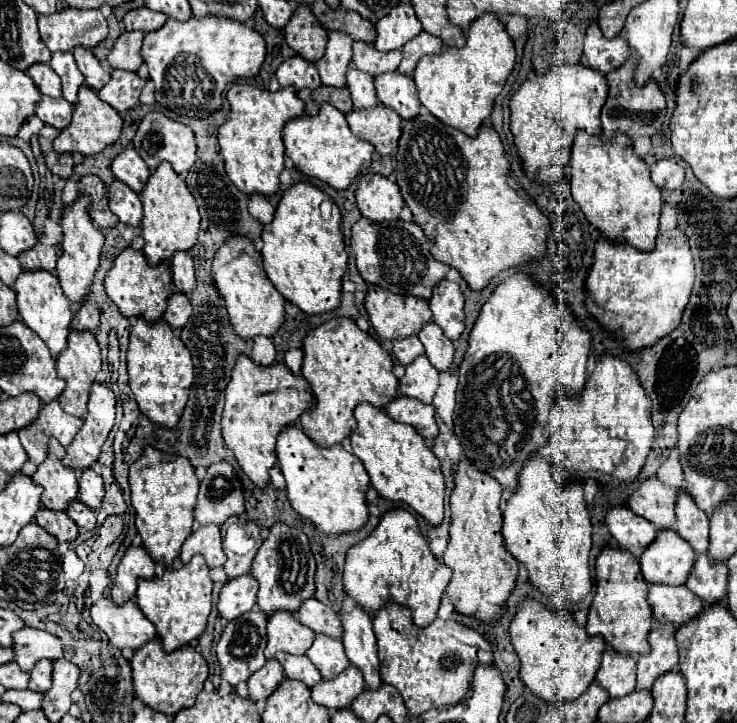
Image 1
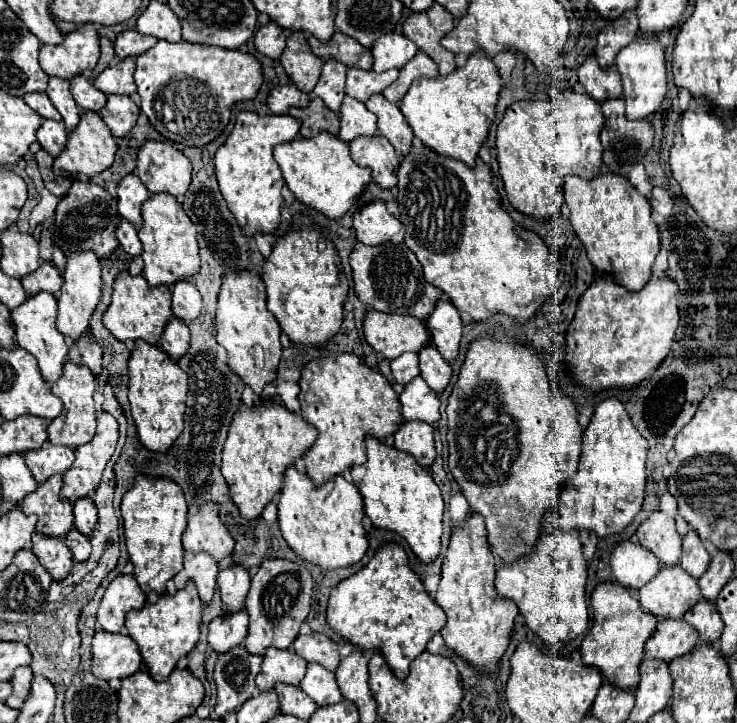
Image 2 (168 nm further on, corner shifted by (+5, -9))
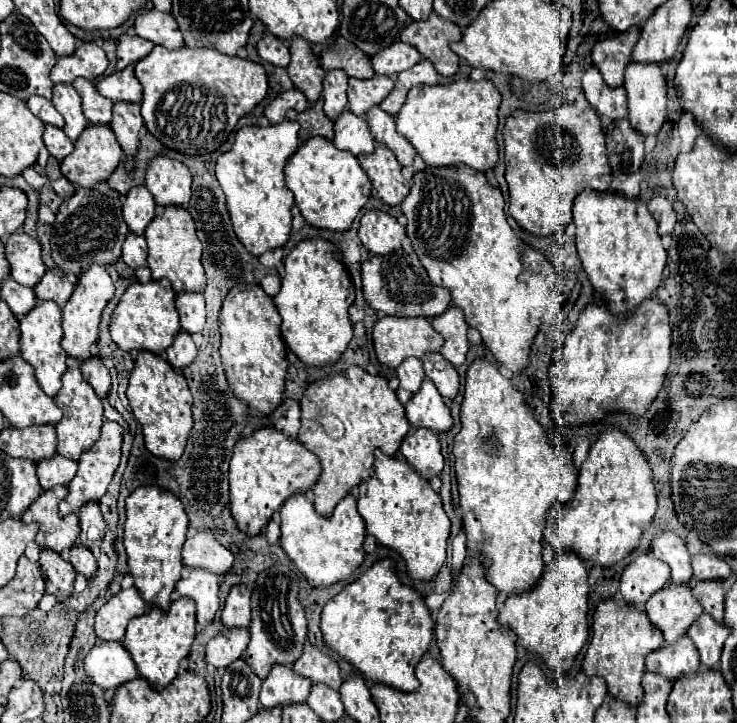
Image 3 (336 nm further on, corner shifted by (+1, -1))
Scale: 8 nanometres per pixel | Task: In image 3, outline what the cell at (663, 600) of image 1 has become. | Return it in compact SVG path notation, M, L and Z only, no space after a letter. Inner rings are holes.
M689 636L677 638L667 648L653 650L645 660L645 668L649 672L665 674L665 678L669 678L671 682L685 672L697 672L699 666L701 666L699 654Z

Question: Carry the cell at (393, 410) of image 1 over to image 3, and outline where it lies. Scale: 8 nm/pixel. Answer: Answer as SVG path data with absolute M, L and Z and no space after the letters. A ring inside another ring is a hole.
M417 428L413 434L407 434L401 444L401 454L427 480L431 476L441 474L443 470L441 444L439 444L437 434L429 428Z

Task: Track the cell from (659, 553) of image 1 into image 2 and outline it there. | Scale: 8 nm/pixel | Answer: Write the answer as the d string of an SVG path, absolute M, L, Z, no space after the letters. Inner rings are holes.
M663 566L659 574L639 590L639 604L655 618L683 618L701 600L697 580L681 566Z

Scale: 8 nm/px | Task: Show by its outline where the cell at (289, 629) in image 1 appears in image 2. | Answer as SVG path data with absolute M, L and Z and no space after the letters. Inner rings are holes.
M269 648L255 682L261 692L275 688L277 682L285 682L289 686L299 686L301 678L305 676L305 670L307 670L305 660L299 658L293 650Z

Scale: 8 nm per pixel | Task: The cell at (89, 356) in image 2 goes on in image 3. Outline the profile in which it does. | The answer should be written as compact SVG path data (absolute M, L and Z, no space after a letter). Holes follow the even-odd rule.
M91 356L91 358L83 360L81 372L83 372L85 380L95 388L99 398L105 398L109 388L111 388L111 376L109 376L109 370L103 364L103 360L99 356Z

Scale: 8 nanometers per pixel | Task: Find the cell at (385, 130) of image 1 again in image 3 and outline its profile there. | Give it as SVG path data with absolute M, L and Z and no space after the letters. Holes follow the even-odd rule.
M377 144L371 154L361 154L359 164L369 174L373 192L387 204L399 204L409 194L409 180L403 178L403 166L391 148Z

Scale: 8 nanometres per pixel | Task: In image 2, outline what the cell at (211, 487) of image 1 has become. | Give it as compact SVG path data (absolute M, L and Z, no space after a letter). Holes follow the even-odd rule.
M209 502L209 504L201 506L201 508L197 510L197 514L193 514L193 516L189 518L187 530L185 530L185 534L183 534L183 548L185 548L185 552L193 554L193 552L205 550L205 554L213 556L215 562L221 562L223 558L227 558L227 556L233 554L233 544L235 544L233 538L229 536L227 528L225 528L223 522L219 520L219 506L217 506L217 504Z

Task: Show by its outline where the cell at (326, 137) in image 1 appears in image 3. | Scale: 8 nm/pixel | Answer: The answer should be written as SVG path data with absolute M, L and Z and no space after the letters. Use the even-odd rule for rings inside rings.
M321 136L309 138L295 150L287 160L285 180L303 218L315 228L329 230L347 230L369 200L373 188L369 176L357 162L357 156L347 150L339 150L333 142Z

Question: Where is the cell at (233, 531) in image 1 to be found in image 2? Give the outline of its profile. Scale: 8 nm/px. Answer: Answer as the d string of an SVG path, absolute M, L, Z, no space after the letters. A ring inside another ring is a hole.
M229 566L227 570L219 572L219 592L225 604L225 612L241 612L245 610L245 596L251 586L249 572L241 566Z

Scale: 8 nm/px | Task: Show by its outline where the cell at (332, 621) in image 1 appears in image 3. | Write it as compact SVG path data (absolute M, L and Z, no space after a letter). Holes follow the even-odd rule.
M311 644L305 646L301 658L293 664L293 668L299 674L305 674L313 682L325 682L327 686L333 686L335 690L341 686L341 670L337 660L333 660L329 654L321 652L319 646Z

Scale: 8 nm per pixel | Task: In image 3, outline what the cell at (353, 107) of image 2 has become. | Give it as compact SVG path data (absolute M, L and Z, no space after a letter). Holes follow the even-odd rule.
M345 110L335 120L335 138L333 144L337 144L339 150L349 150L355 156L373 152L375 140L371 136L369 124L353 114L351 110Z

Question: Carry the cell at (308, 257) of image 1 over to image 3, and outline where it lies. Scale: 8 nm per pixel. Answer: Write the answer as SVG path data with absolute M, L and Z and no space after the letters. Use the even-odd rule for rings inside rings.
M323 238L301 240L285 258L283 270L285 276L281 278L281 290L273 298L283 318L283 340L307 366L335 362L353 338L353 326L347 310L355 300L355 296L351 296L351 278L335 244Z

